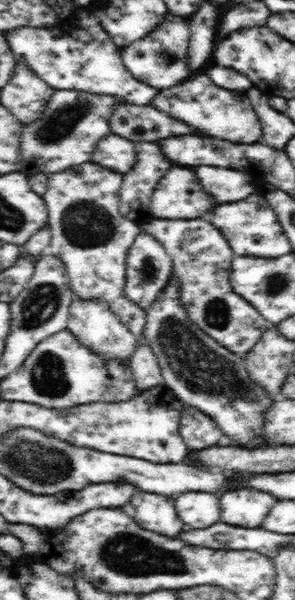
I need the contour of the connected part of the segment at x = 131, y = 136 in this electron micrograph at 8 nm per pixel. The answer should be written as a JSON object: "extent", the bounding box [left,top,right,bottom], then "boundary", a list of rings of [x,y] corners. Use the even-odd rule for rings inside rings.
{"extent":[109,103,200,143],"boundary":[[[119,103],[112,108],[109,118],[111,133],[134,143],[157,142],[171,136],[200,134],[185,122],[170,118],[170,114],[157,110],[153,105]]]}

